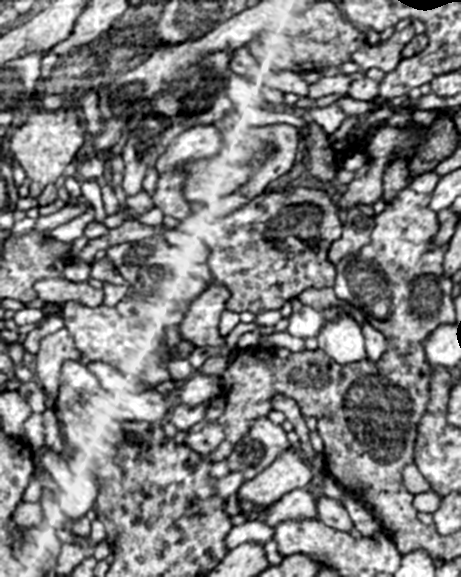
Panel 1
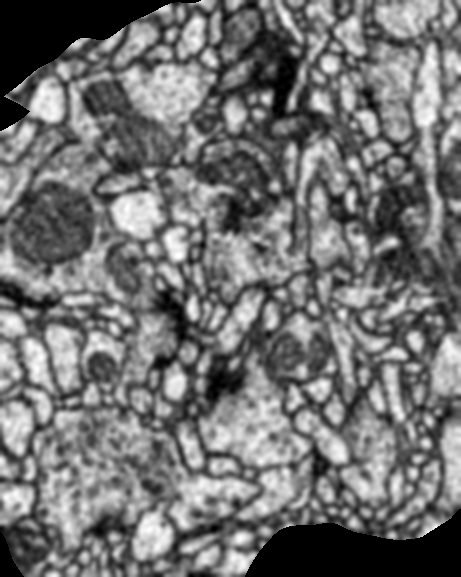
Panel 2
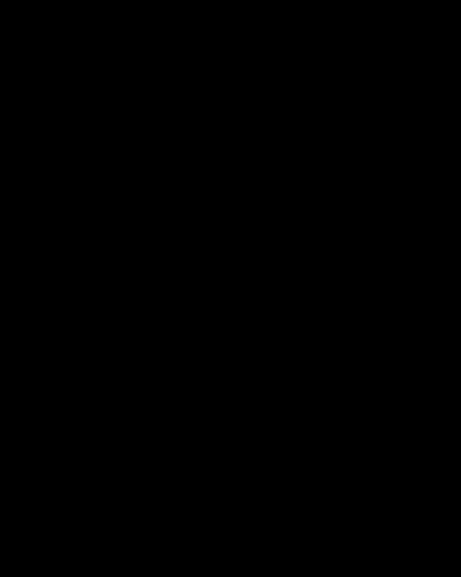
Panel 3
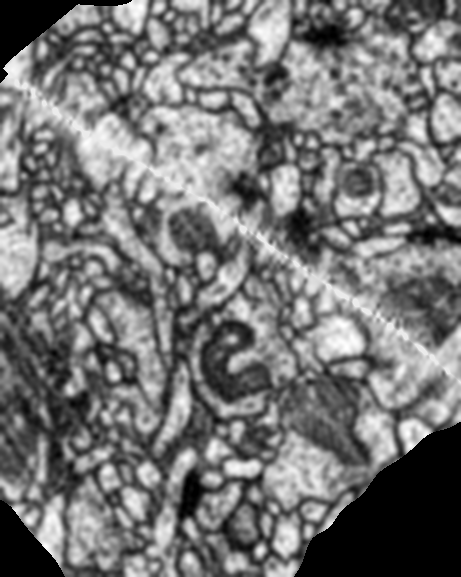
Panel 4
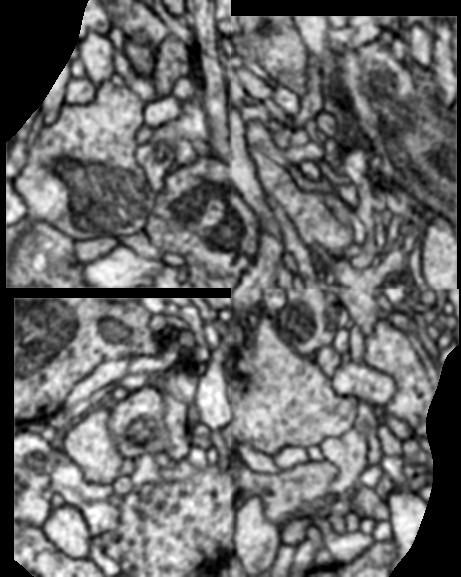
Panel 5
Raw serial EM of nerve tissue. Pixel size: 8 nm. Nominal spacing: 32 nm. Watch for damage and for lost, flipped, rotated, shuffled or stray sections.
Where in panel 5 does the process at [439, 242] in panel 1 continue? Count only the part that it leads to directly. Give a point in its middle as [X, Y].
[82, 92]

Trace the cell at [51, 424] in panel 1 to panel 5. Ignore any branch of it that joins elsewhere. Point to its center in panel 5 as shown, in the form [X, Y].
[293, 532]

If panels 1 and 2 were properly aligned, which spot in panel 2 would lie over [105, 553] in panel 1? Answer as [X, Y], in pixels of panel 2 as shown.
[95, 542]

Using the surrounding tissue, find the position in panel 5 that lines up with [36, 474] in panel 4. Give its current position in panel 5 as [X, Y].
[352, 78]

